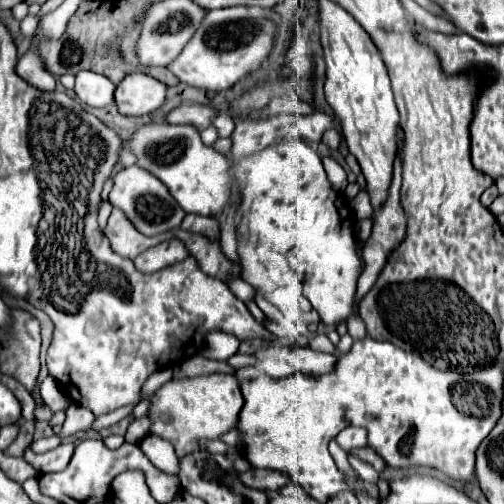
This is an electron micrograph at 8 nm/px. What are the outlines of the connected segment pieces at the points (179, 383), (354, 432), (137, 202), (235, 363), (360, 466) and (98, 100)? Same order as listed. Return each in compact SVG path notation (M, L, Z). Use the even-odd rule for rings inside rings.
M209 374L209 376L197 376L197 378L185 378L185 380L169 380L165 382L153 396L151 396L151 410L149 416L153 418L151 432L157 434L163 440L169 440L177 452L179 458L205 450L201 446L201 440L219 440L223 434L233 430L237 426L237 418L243 406L243 394L239 388L239 382L231 374Z
M351 428L351 430L343 430L337 434L337 444L347 452L351 448L357 446L365 446L367 444L367 430L365 428Z
M129 166L119 170L113 176L113 180L115 180L115 186L109 194L109 202L121 208L141 234L157 236L157 234L165 234L169 230L179 228L185 216L185 210L181 210L181 206L171 198L167 186L161 184L161 180L157 180L153 174L145 172L141 166Z
M236 353L232 357L227 360L228 364L235 369L239 369L242 367L249 366L250 364L254 365L256 363L256 359L253 355L242 355Z
M349 456L349 462L351 462L351 466L359 472L359 476L365 480L365 482L371 482L371 484L377 484L377 480L379 480L379 476L377 476L377 472L369 466L369 464L363 464L363 462L359 462L357 458L353 458L353 456Z
M83 70L75 76L75 94L77 98L91 106L91 108L103 108L103 106L109 106L113 104L113 94L115 94L115 84L97 74L97 72L89 72L89 70Z

